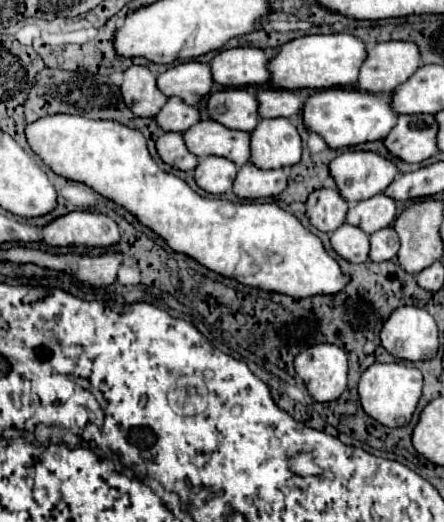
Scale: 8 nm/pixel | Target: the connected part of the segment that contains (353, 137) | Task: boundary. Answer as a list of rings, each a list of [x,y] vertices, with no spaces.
[[[329,88],[309,96],[303,104],[305,126],[321,134],[329,148],[357,146],[371,140],[383,140],[395,126],[399,114],[391,108],[393,94],[371,94],[361,88]]]

